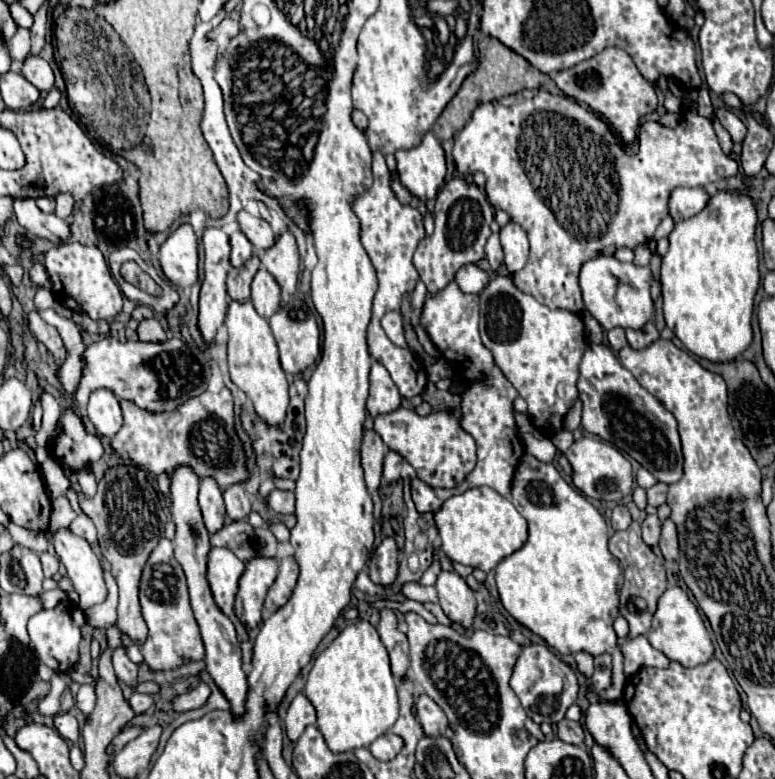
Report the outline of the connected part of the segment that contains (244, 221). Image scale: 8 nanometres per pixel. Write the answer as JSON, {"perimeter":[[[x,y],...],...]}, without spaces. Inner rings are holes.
{"perimeter":[[[246,210],[238,212],[238,224],[240,230],[246,234],[246,238],[252,242],[254,255],[261,259],[266,248],[270,248],[270,244],[274,244],[276,238],[270,224],[264,218],[256,218],[248,214]]]}

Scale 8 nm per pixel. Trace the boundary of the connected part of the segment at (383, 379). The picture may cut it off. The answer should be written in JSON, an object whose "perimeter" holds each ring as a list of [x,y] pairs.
{"perimeter":[[[374,362],[372,370],[370,370],[370,396],[368,396],[368,414],[372,418],[380,416],[380,414],[388,414],[394,412],[400,406],[402,396],[398,394],[396,384],[392,382],[388,370]]]}

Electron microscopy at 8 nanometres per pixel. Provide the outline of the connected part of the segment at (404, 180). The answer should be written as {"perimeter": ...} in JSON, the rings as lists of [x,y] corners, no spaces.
{"perimeter":[[[432,132],[424,136],[418,148],[396,152],[396,162],[400,184],[412,196],[422,202],[436,198],[446,176],[446,160],[442,146]]]}

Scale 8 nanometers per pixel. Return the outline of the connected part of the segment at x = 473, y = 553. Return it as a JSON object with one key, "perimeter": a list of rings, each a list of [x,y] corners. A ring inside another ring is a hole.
{"perimeter":[[[488,486],[470,488],[464,494],[448,498],[434,514],[434,522],[442,540],[442,552],[452,560],[484,572],[496,568],[496,564],[516,552],[528,538],[524,516],[512,506],[510,500],[500,496]]]}

